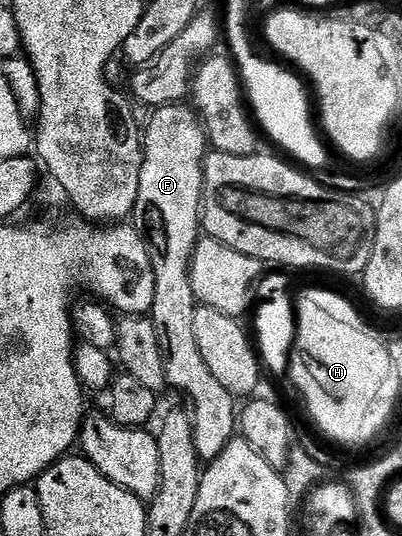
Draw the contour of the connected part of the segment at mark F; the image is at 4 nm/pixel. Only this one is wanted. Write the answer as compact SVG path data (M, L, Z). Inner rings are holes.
M193 106L159 107L151 115L154 116L147 127L145 124L141 136L140 189L132 223L146 242L154 270L156 297L149 314L158 330L162 352L166 355L166 379L171 388L183 391L190 398L188 407L194 421L196 451L203 461L211 461L220 457L220 453L224 453L224 449L236 438L240 411L237 406L234 408L235 396L216 381L212 369L208 369L204 357L200 357L200 345L196 345L195 322L200 304L192 289L190 266L203 230L202 167L206 163L208 140L206 129Z

